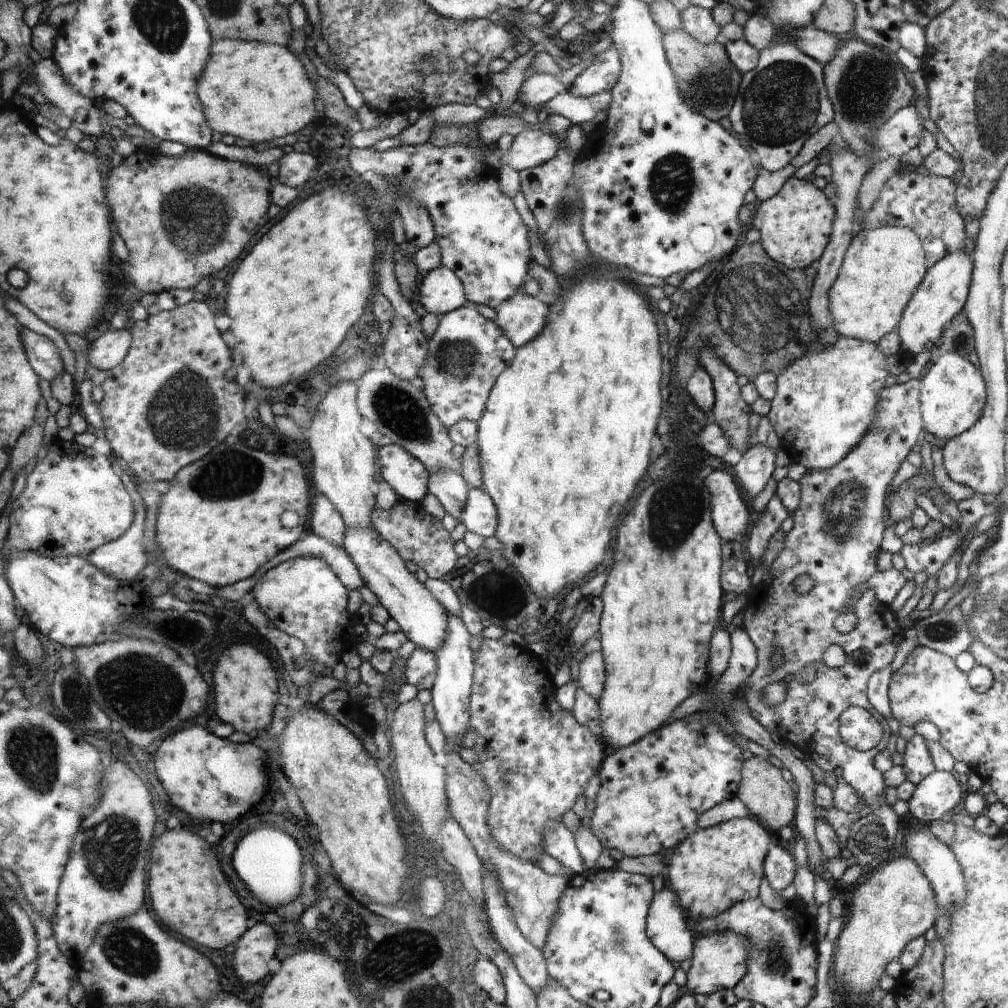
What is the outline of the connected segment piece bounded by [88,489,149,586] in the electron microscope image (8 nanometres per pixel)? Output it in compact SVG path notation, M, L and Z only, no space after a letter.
M136 489L136 506L140 512L136 515L131 530L122 538L105 544L92 553L90 559L98 568L126 582L138 583L138 575L148 566L148 541L144 535L148 510L142 494Z

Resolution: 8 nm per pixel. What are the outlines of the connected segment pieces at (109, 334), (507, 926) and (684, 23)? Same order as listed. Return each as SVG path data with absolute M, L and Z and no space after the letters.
M130 325L123 329L104 329L93 338L89 360L102 370L112 370L127 359L132 345L133 332Z
M483 864L483 891L485 894L485 911L489 920L489 928L495 939L501 944L504 952L509 956L512 964L516 967L518 974L535 995L539 995L542 990L549 986L549 976L547 973L544 951L538 950L532 943L524 938L518 930L513 919L512 911L507 905L504 890L499 885L495 875L488 871Z
M688 5L688 8L681 12L681 28L701 43L722 41L721 27L715 23L711 11L703 7Z

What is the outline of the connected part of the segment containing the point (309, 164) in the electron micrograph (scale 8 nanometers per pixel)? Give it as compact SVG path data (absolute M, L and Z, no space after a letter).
M296 151L286 153L278 162L280 168L277 178L289 187L302 186L316 166L316 158L312 154L298 154Z

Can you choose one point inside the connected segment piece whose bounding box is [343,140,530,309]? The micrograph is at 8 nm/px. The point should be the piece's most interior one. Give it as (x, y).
(481, 237)

